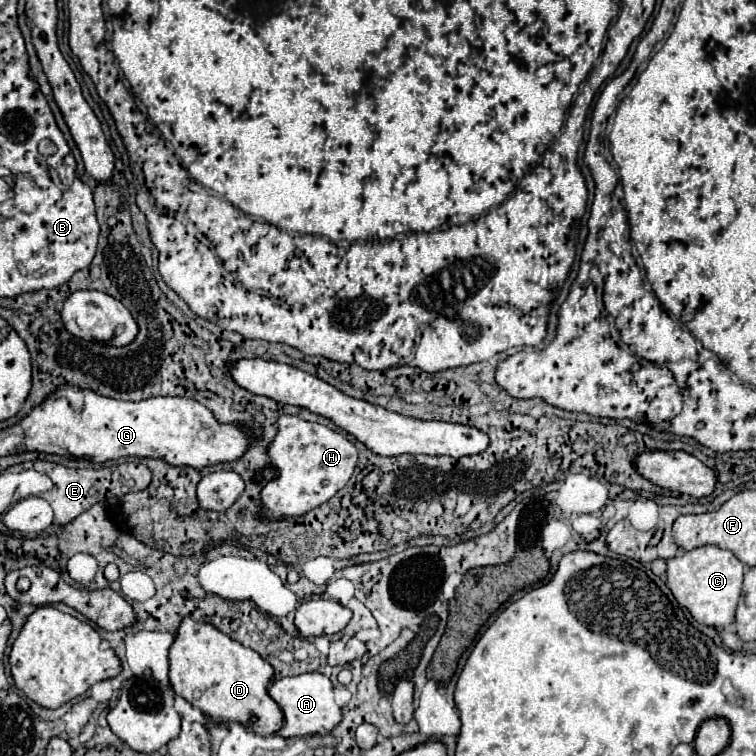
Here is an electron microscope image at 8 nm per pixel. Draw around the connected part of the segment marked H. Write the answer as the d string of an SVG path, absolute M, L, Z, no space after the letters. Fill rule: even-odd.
M280 416L278 436L270 446L270 460L278 470L278 476L262 488L260 506L262 518L274 522L304 516L306 512L328 502L348 484L358 452L342 432L334 432L318 422L306 422L298 416Z

